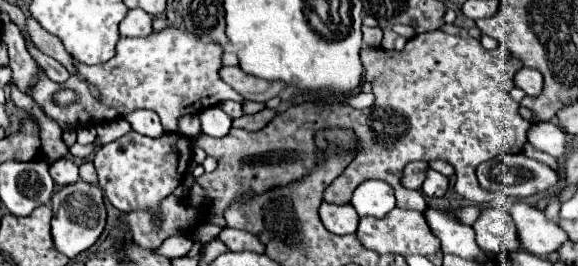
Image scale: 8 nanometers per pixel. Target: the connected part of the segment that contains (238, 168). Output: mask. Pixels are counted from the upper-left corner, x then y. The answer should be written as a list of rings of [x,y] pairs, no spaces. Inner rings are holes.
[[[442,30],[436,32],[426,32],[426,34],[418,34],[416,38],[410,38],[404,46],[404,50],[400,52],[392,52],[392,50],[370,50],[370,48],[362,48],[360,56],[364,56],[364,78],[372,84],[372,90],[376,94],[376,102],[374,108],[364,108],[364,110],[356,110],[344,102],[334,102],[334,104],[302,104],[302,106],[290,106],[286,112],[278,114],[272,122],[268,122],[262,130],[258,132],[248,132],[248,130],[236,130],[232,128],[228,132],[226,138],[210,138],[206,134],[200,134],[198,138],[194,138],[194,144],[198,148],[202,148],[206,154],[218,154],[218,168],[212,174],[202,174],[200,178],[194,178],[192,174],[188,174],[184,178],[184,186],[192,188],[194,184],[200,184],[206,192],[202,206],[192,206],[190,200],[180,200],[178,196],[170,194],[166,196],[166,200],[162,202],[162,218],[164,224],[162,228],[156,232],[154,226],[150,224],[150,216],[146,216],[146,212],[128,212],[120,216],[120,222],[128,228],[132,242],[154,250],[162,244],[164,238],[170,236],[178,236],[178,234],[188,234],[190,226],[194,230],[196,224],[200,224],[202,220],[206,220],[204,214],[218,214],[222,216],[224,210],[234,204],[238,198],[242,196],[256,196],[256,194],[264,194],[266,190],[302,180],[304,176],[308,176],[310,172],[316,170],[318,160],[322,158],[322,152],[316,146],[316,134],[324,128],[344,128],[344,130],[352,130],[356,136],[358,148],[356,148],[356,156],[352,158],[352,162],[344,168],[344,174],[340,174],[324,192],[324,200],[332,202],[332,204],[348,204],[356,186],[362,184],[364,180],[370,178],[380,178],[384,182],[388,182],[394,190],[396,190],[396,206],[398,208],[410,208],[410,210],[418,210],[424,212],[426,210],[426,200],[422,198],[422,192],[418,190],[408,190],[402,186],[402,172],[404,166],[414,162],[414,160],[444,160],[448,164],[452,164],[455,170],[456,182],[454,189],[458,194],[462,194],[464,198],[476,202],[476,204],[490,204],[490,206],[502,206],[504,196],[502,194],[494,194],[494,192],[484,192],[476,180],[476,168],[478,164],[498,156],[498,154],[514,151],[515,154],[523,150],[523,146],[527,141],[527,132],[530,128],[530,122],[526,122],[520,112],[518,112],[518,102],[514,102],[510,98],[509,92],[514,87],[513,78],[516,72],[522,68],[522,62],[518,58],[514,58],[510,54],[508,48],[500,46],[494,54],[484,50],[482,44],[476,38],[470,36],[452,36],[446,34]]]

